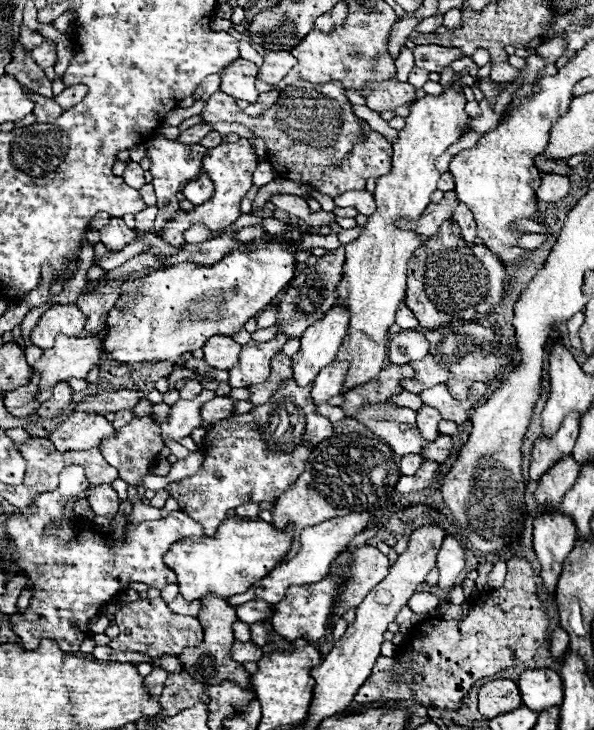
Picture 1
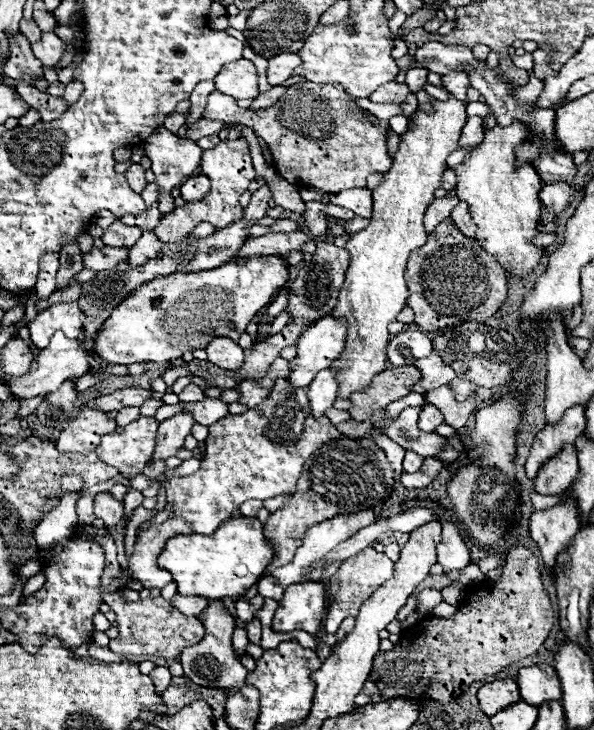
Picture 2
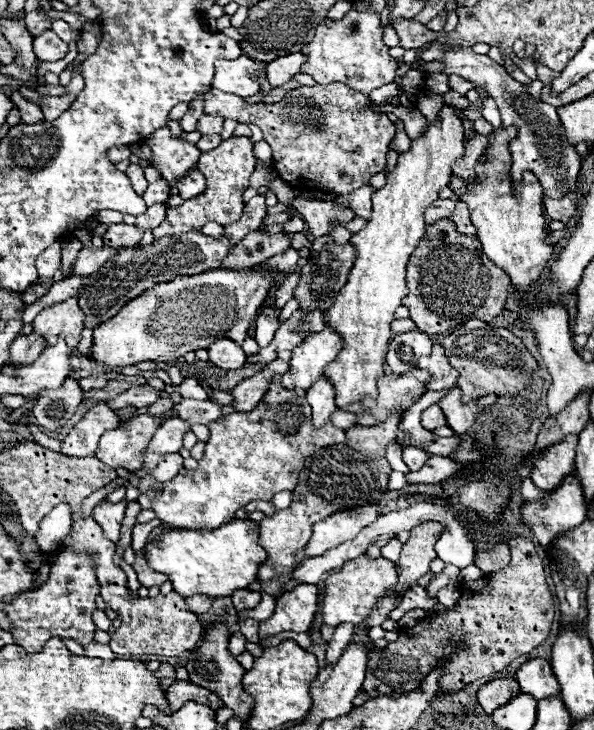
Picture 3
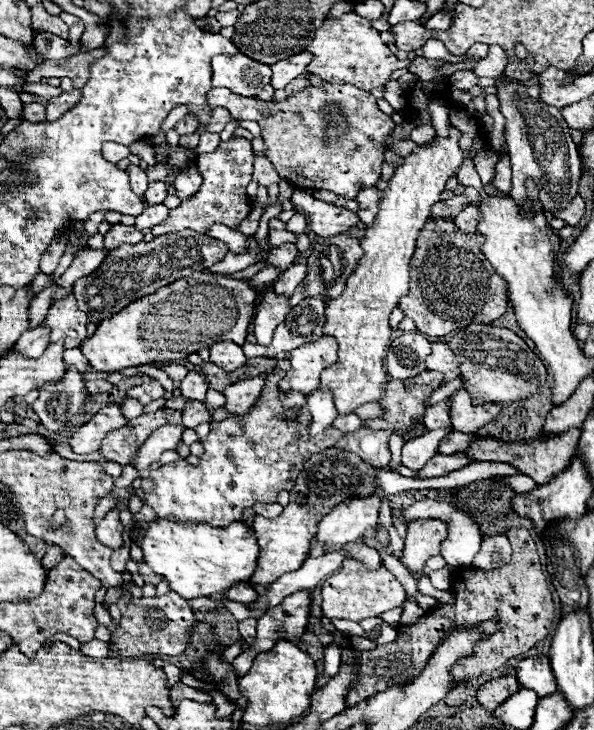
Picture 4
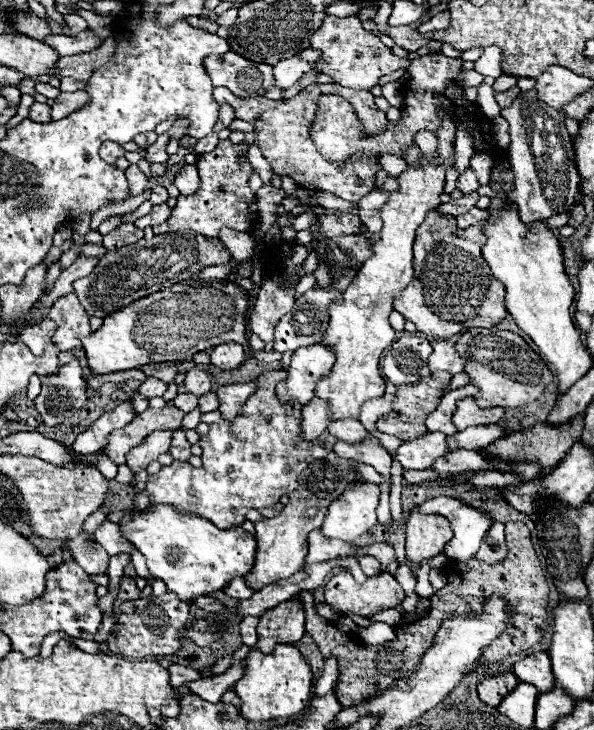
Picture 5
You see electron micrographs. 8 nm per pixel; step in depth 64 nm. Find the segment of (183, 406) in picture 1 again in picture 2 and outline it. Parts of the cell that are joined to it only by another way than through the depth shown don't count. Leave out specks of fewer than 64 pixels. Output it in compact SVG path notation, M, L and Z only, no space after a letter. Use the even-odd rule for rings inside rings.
M176 414L168 420L162 420L156 432L156 450L152 454L152 462L174 456L184 446L184 438L190 434L192 424L194 418L190 414Z

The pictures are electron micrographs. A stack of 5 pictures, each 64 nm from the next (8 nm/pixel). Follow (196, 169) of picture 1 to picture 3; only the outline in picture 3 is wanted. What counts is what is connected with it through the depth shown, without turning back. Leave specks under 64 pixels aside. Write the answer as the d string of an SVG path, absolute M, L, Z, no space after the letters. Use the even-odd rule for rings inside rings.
M166 126L148 136L146 144L154 152L154 168L158 168L162 178L172 186L194 170L200 158L200 150L194 144L174 138Z

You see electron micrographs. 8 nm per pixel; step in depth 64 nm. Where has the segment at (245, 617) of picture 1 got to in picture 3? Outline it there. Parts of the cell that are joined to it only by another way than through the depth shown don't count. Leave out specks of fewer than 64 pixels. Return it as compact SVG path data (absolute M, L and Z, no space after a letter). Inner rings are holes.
M248 588L234 592L230 598L232 598L232 604L236 610L250 610L260 604L260 592L252 592Z

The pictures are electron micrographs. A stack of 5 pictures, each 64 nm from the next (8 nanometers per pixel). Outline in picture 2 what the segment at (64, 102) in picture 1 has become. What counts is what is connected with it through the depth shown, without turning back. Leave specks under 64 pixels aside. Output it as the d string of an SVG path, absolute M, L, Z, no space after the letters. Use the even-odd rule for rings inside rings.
M72 80L72 82L66 86L66 92L64 92L62 98L64 98L68 104L74 104L74 102L80 98L82 90L84 90L82 82L80 82L80 80Z

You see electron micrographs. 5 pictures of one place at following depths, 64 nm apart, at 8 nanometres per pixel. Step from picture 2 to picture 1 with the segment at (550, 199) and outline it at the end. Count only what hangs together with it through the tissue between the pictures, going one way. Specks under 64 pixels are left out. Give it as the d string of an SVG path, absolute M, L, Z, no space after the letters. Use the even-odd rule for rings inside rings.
M542 174L540 188L536 190L536 196L538 196L542 202L556 204L556 202L560 202L566 194L568 194L568 178L566 178L566 176Z

